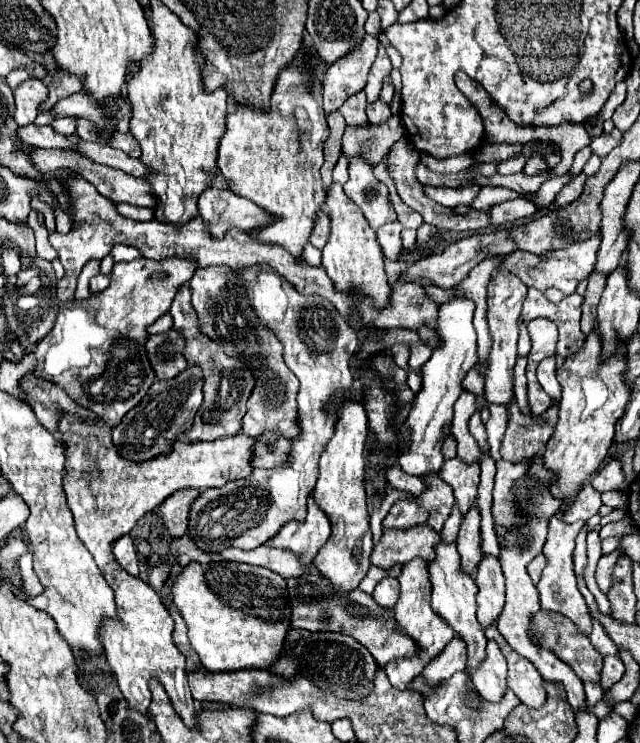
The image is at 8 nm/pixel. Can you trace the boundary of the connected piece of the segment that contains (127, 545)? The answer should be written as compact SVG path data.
M131 536L119 538L119 540L115 542L113 552L115 552L117 562L119 562L129 574L133 574L133 576L139 574L139 560L137 560L137 552L135 552L135 546L133 546Z

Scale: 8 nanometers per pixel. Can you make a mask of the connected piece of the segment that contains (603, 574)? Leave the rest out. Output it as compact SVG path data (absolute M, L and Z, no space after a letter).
M617 548L615 552L611 552L611 554L607 554L607 556L601 556L601 560L599 560L599 564L597 564L595 579L597 584L599 584L599 588L601 588L603 592L607 592L607 590L609 590L609 584L611 584L611 572L613 572L613 564L617 562L617 558L619 558L621 554L623 554L623 552Z

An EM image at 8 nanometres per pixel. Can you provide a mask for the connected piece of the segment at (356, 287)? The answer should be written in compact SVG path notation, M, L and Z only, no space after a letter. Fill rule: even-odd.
M333 182L325 192L325 206L329 208L331 218L331 234L323 248L323 268L335 280L337 290L371 296L379 308L385 308L389 302L391 288L383 268L383 252L373 228L365 220L361 208L357 208L357 204L345 196L341 184Z

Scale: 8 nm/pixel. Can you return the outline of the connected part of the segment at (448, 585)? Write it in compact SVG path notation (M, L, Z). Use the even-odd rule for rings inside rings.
M439 542L439 546L435 548L437 556L433 560L433 564L429 564L429 572L431 572L431 584L433 584L433 594L431 594L431 606L433 610L453 628L453 632L465 642L467 646L467 670L479 668L481 660L485 660L485 646L487 646L487 638L483 634L481 624L477 622L477 586L475 580L471 576L465 576L461 572L461 558L459 552L455 548L455 544L443 544Z

